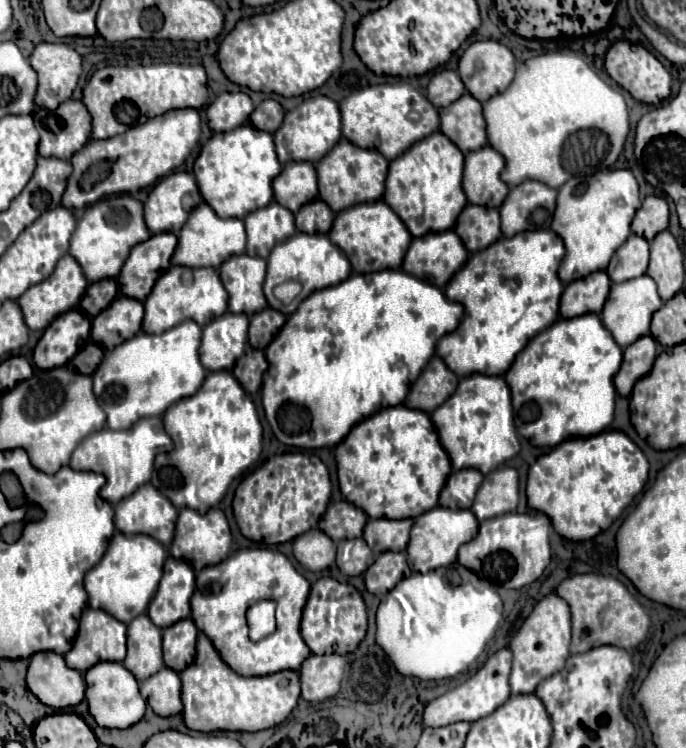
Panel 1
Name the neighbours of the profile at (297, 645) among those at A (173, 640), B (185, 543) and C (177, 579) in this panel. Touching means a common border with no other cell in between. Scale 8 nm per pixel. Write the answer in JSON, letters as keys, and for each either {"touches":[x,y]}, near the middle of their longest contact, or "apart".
{"A":{"touches":[194,623]},"B":{"touches":[215,564]},"C":{"touches":[192,594]}}

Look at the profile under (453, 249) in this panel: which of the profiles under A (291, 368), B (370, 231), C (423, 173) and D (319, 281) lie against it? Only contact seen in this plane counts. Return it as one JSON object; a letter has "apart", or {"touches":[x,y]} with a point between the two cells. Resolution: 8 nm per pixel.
{"A":{"touches":[422,279]},"B":{"touches":[405,253]},"C":{"touches":[433,232]},"D":"apart"}

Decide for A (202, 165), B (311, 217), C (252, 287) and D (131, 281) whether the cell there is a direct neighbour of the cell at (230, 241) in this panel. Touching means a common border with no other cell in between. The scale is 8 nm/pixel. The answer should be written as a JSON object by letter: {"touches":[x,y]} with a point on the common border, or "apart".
{"A":{"touches":[220,215]},"B":"apart","C":{"touches":[229,257]},"D":{"touches":[174,250]}}

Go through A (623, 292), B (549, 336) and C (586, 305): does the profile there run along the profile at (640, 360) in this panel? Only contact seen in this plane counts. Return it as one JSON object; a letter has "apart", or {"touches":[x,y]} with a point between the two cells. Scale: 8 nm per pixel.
{"A":{"touches":[636,340]},"B":{"touches":[617,373]},"C":"apart"}

